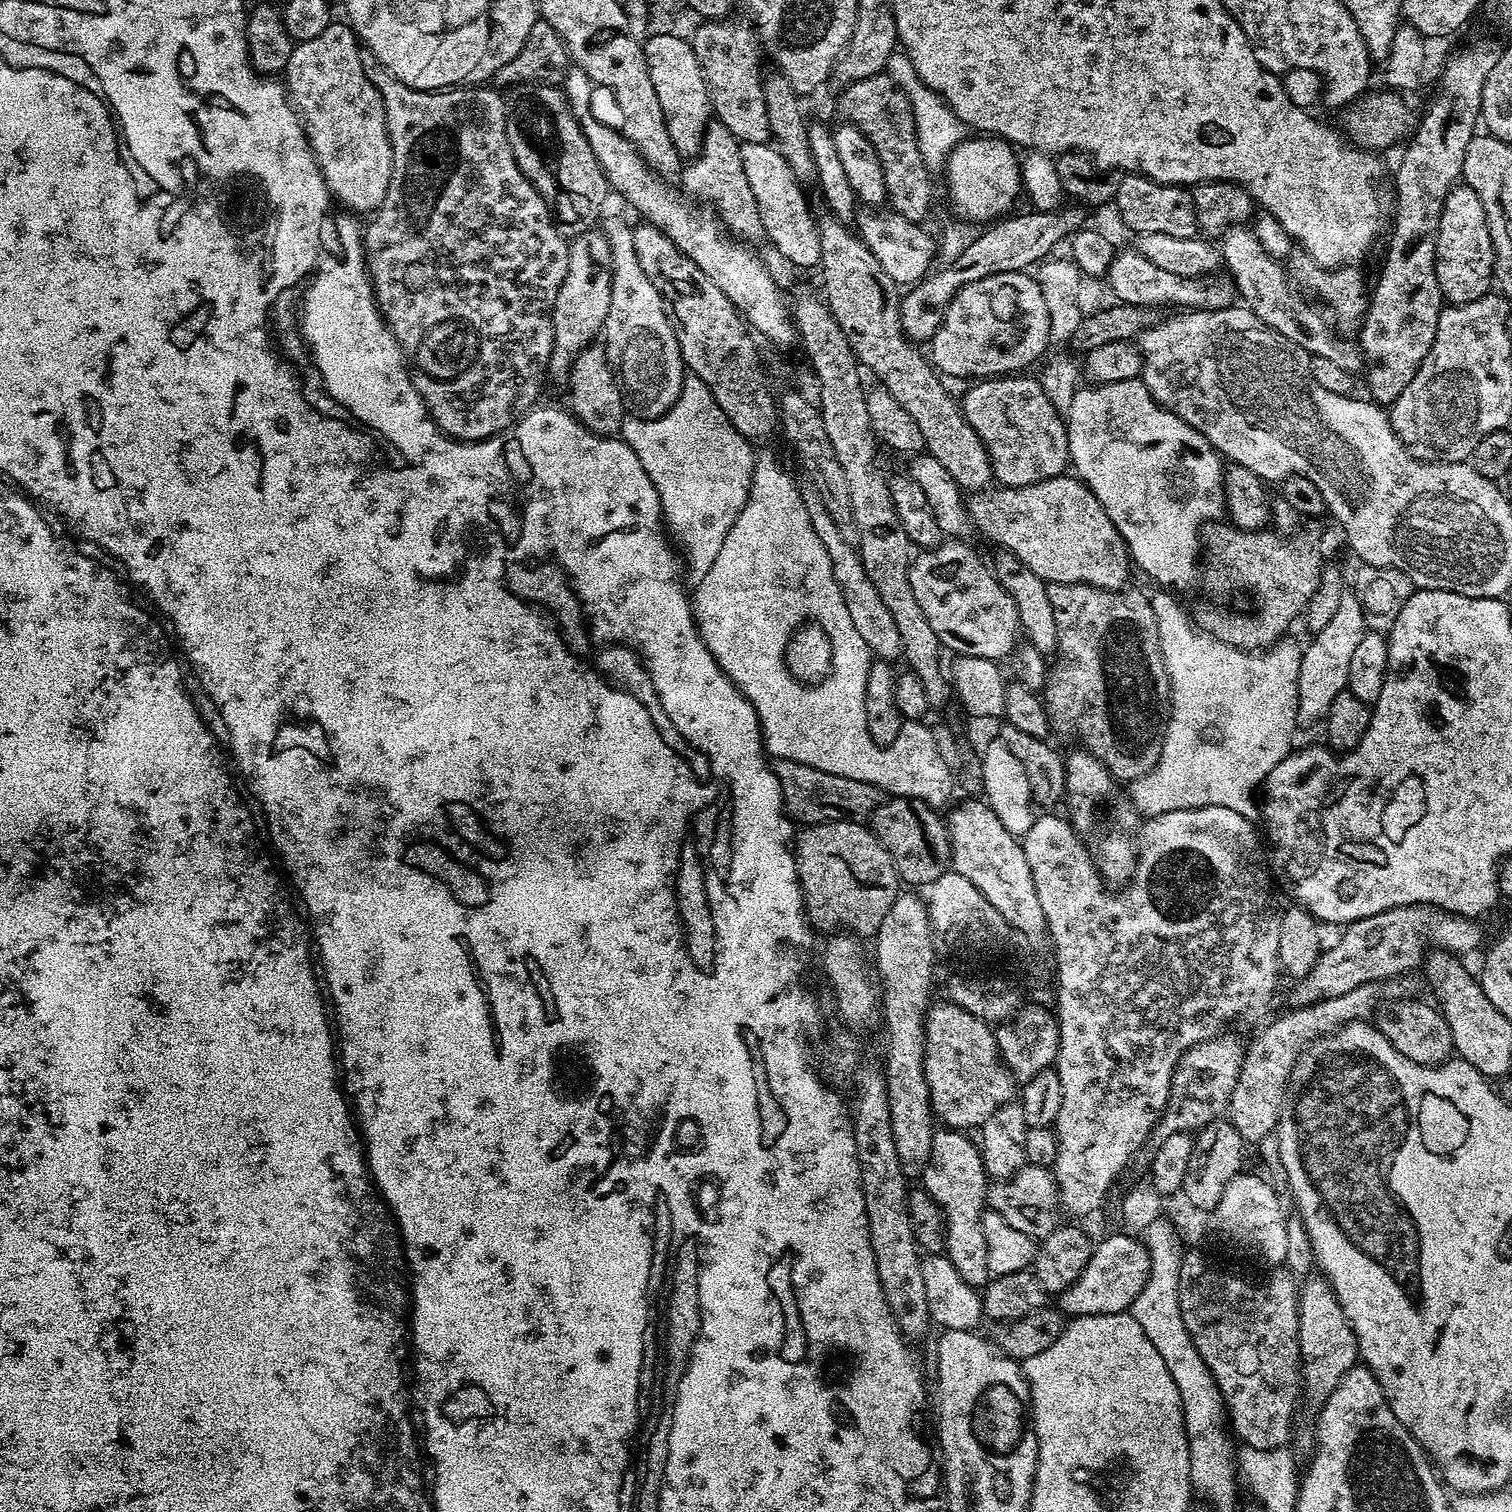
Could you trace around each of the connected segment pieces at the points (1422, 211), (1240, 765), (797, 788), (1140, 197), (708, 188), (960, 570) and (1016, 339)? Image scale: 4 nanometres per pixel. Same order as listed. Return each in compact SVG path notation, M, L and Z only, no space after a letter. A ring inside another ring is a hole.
M1480 40L1461 52L1456 52L1444 64L1444 73L1440 76L1440 96L1432 100L1425 116L1419 117L1410 137L1403 145L1404 157L1396 168L1396 221L1392 224L1392 237L1388 240L1388 253L1384 256L1384 265L1380 276L1384 279L1384 288L1373 287L1370 292L1368 311L1359 325L1360 340L1358 347L1362 353L1362 364L1368 368L1368 392L1375 403L1391 406L1410 386L1410 378L1422 366L1430 346L1436 341L1438 318L1442 311L1442 297L1436 273L1436 231L1442 214L1446 194L1461 179L1466 158L1466 146L1470 146L1481 119L1482 90L1490 70L1498 62L1502 48L1492 40Z
M1156 590L1156 593L1151 593L1150 596L1154 618L1158 622L1158 638L1162 646L1162 658L1166 662L1168 681L1172 687L1172 707L1168 718L1168 729L1164 732L1164 745L1162 746L1162 754L1158 758L1158 762L1145 776L1131 781L1127 785L1126 791L1131 796L1132 804L1136 811L1148 818L1157 816L1162 812L1169 812L1170 810L1226 806L1230 810L1238 810L1238 814L1242 814L1247 820L1255 821L1257 819L1256 816L1258 816L1258 789L1267 780L1270 770L1274 770L1274 766L1278 766L1280 759L1288 755L1293 747L1292 731L1298 728L1296 715L1299 710L1298 674L1302 644L1299 644L1296 640L1291 640L1291 638L1285 638L1267 649L1266 654L1257 654L1252 650L1235 648L1226 642L1222 642L1216 636L1207 635L1195 627L1192 629L1188 625L1187 614L1176 605L1176 600L1172 596L1175 595L1168 590Z
M777 759L774 771L784 795L784 810L788 813L788 819L800 826L824 824L827 820L864 822L886 799L882 789L870 782L842 778L842 774L826 774L826 770L818 770L793 760Z
M1128 174L1118 186L1114 209L1132 234L1170 234L1173 238L1197 235L1194 198L1187 187L1178 184L1159 184L1145 176Z
M709 119L708 126L704 129L700 153L681 167L678 183L684 187L685 197L693 196L694 199L701 200L696 201L701 205L710 206L716 219L735 239L756 246L759 240L765 239L762 214L758 210L758 202L754 202L746 170L742 170L740 146L741 141L721 120Z
M948 538L935 548L921 551L908 568L910 590L914 590L914 598L918 598L918 603L933 627L934 634L947 651L949 648L952 654L990 658L1000 662L1003 661L1003 656L1011 657L1018 644L1016 634L1018 636L1021 631L1018 610L1006 594L1006 590L1002 590L1002 586L996 580L996 573L986 560L983 560L970 545L964 543L968 542L960 538Z
M1022 272L994 274L980 280L980 294L961 294L949 302L940 320L939 330L930 341L930 360L937 373L948 376L976 376L972 378L999 378L1016 374L1032 364L1050 345L1052 323L1046 310L1046 298L1039 283Z

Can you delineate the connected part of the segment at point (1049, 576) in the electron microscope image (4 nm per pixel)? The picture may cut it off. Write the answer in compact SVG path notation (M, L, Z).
M1061 474L1021 488L976 490L967 497L966 505L975 531L977 528L1022 558L1048 584L1089 584L1105 590L1120 590L1127 585L1128 545L1102 502L1075 475Z

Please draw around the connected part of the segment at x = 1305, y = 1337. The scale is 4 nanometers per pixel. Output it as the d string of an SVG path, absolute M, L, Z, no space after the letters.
M1312 1274L1307 1277L1299 1285L1298 1288L1298 1299L1300 1301L1300 1321L1298 1322L1298 1338L1300 1339L1300 1374L1302 1377L1302 1392L1306 1397L1306 1400L1309 1400L1310 1403L1316 1404L1315 1406L1323 1406L1325 1402L1330 1398L1330 1394L1340 1385L1340 1379L1343 1378L1346 1373L1351 1368L1357 1367L1358 1364L1358 1353L1356 1350L1356 1335L1354 1334L1354 1330L1350 1326L1350 1322L1346 1318L1346 1314L1342 1310L1342 1306L1338 1302L1338 1298L1336 1297L1336 1292L1332 1289L1332 1285L1328 1283L1327 1279L1323 1275L1320 1274Z

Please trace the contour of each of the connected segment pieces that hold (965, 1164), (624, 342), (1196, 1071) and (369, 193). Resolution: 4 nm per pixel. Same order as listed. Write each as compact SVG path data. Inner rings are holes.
M943 1126L936 1128L930 1162L924 1168L922 1186L944 1211L944 1225L948 1231L944 1252L948 1260L954 1270L958 1270L962 1282L980 1290L985 1287L980 1280L980 1248L986 1248L986 1238L982 1235L982 1217L986 1211L990 1177L984 1168L981 1145L968 1136L971 1135L964 1130Z
M608 220L602 225L602 231L608 240L608 249L612 255L610 314L606 314L606 322L602 329L602 347L608 356L609 366L616 374L631 415L641 416L644 420L653 420L672 409L684 385L686 369L676 341L676 329L672 326L663 298L658 294L658 290L654 290L650 278L642 274L642 266L638 266L638 256L634 254L634 240L630 224L624 220Z
M1217 1034L1196 1044L1182 1054L1170 1082L1170 1094L1160 1120L1152 1127L1153 1145L1166 1142L1170 1134L1197 1133L1210 1122L1221 1119L1227 1113L1228 1103L1244 1061L1245 1041L1236 1036Z
M333 22L318 34L318 38L299 41L292 49L290 62L284 67L282 83L303 123L304 135L316 156L316 165L320 167L328 191L353 213L375 213L390 186L392 147L388 141L384 103L370 78L366 78L366 70L362 70L356 33L347 23Z

